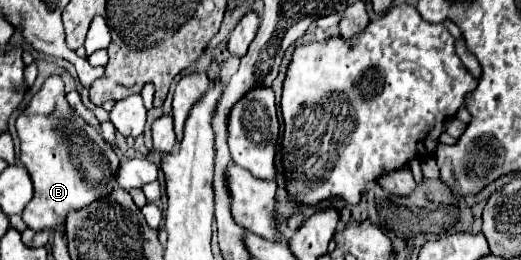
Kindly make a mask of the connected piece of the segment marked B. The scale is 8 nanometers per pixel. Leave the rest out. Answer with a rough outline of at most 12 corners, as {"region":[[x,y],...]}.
{"region":[[51,76],[17,118],[35,188],[23,220],[67,214],[117,188],[117,152]]}

